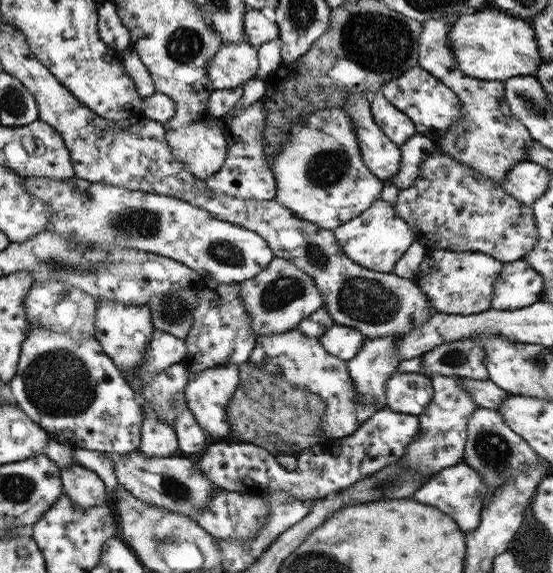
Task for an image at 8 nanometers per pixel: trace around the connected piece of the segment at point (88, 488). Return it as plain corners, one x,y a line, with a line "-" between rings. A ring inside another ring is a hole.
78,464
61,469
61,482
74,507
88,509
107,504
105,482

